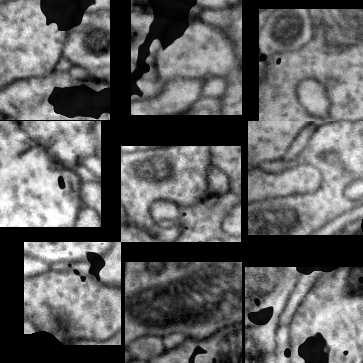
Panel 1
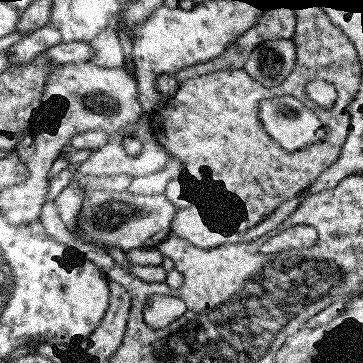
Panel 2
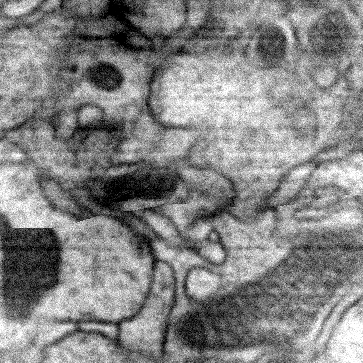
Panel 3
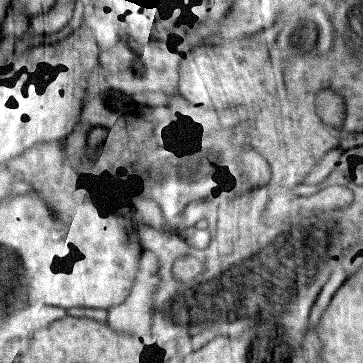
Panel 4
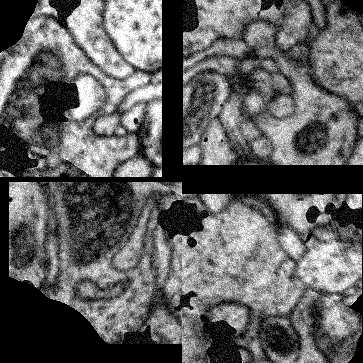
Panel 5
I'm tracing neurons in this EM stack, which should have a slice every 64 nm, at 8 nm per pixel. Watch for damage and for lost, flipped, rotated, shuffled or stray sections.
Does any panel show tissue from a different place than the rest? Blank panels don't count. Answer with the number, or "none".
none

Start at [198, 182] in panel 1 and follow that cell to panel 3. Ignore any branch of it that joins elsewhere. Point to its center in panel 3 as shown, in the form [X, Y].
[121, 188]

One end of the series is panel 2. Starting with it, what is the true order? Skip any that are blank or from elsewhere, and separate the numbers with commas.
2, 5, 3, 4, 1

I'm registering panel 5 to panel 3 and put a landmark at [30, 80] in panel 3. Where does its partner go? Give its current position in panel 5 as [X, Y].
[344, 81]

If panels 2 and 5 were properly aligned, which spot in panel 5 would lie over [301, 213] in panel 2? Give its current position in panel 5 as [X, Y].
[150, 266]

